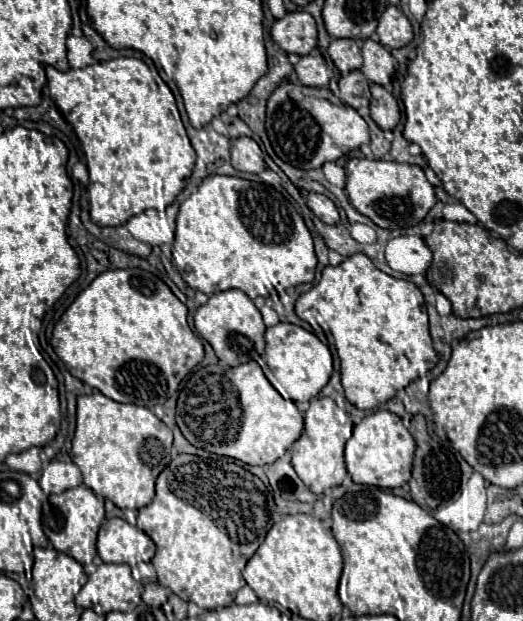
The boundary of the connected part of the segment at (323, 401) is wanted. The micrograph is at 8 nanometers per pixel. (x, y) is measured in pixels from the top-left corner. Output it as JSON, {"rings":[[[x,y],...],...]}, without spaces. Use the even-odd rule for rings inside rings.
{"rings":[[[315,398],[311,400],[309,410],[305,412],[305,432],[293,444],[293,468],[305,486],[313,494],[323,494],[327,488],[339,486],[345,476],[347,468],[344,460],[346,442],[352,436],[354,423],[343,409],[339,408],[331,398]]]}

